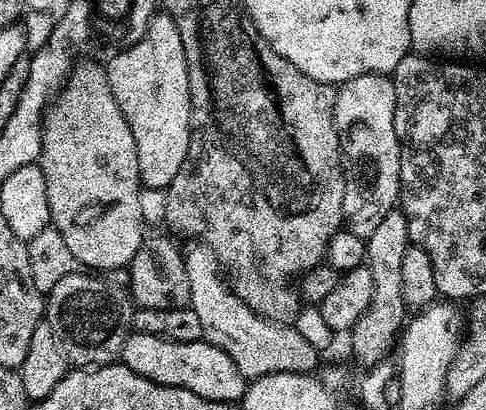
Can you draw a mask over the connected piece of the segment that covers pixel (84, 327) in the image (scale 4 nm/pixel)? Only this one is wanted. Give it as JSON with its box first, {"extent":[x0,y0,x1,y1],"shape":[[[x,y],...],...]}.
{"extent":[46,270,134,370],"shape":[[[81,270],[64,276],[46,294],[46,322],[54,330],[69,365],[80,370],[117,363],[128,333],[133,331],[134,305],[123,287]]]}

